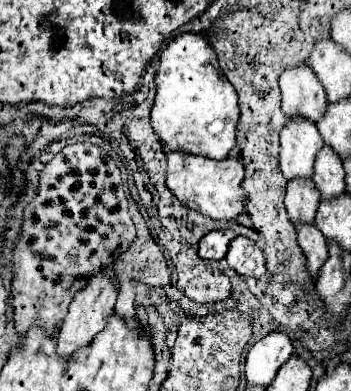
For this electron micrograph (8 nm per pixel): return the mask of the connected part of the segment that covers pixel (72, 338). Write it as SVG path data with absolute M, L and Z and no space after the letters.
M112 266L102 268L94 278L88 280L88 284L80 292L76 292L76 298L70 302L70 310L60 326L60 332L58 332L58 352L62 356L72 356L72 352L76 348L86 346L104 328L104 322L114 312L116 296L118 296L116 270Z

